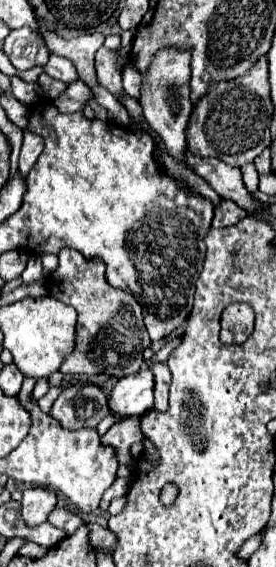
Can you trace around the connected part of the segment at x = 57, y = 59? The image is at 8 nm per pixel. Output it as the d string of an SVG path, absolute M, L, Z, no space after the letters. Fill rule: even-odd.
M51 54L51 56L49 56L49 62L43 66L43 70L45 70L51 78L61 80L61 82L65 82L65 84L75 82L75 78L77 78L77 70L75 70L73 62L67 60L67 58L63 58L63 56L57 56L57 54Z

